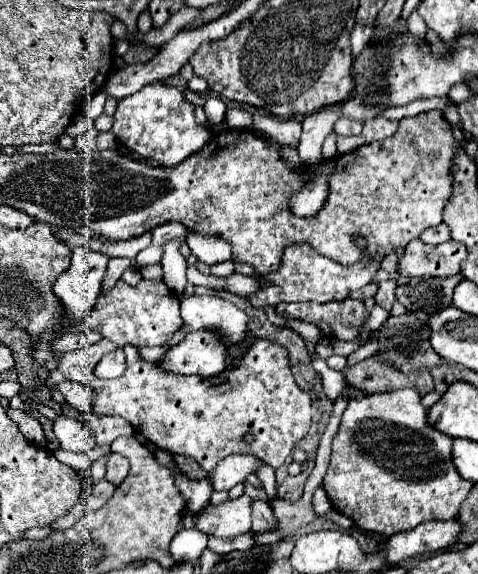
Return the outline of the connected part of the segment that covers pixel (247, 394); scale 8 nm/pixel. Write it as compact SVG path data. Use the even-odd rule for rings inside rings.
M109 339L69 351L59 359L59 371L67 379L95 389L96 414L127 419L157 449L171 455L193 457L205 471L213 471L221 459L235 453L255 455L277 469L289 459L291 449L311 427L311 397L297 387L287 351L271 341L257 339L239 367L205 379L195 375L171 375L155 363L143 361L137 347L131 345L123 347L127 357L125 373L117 379L99 379L95 367L99 359L111 351L115 351L115 343ZM245 433L253 433L255 441L245 443Z

